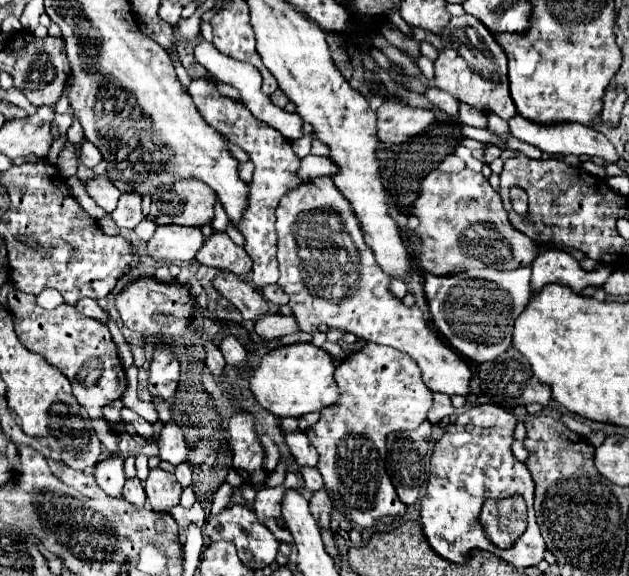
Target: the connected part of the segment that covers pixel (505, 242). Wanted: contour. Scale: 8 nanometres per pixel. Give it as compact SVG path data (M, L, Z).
M465 168L457 174L445 174L439 170L429 172L421 182L421 194L413 204L413 212L419 218L419 226L411 230L421 242L419 266L433 276L447 276L459 268L499 268L515 270L529 266L537 256L537 246L525 234L519 234L509 220L501 204L501 196L489 186L483 174Z

